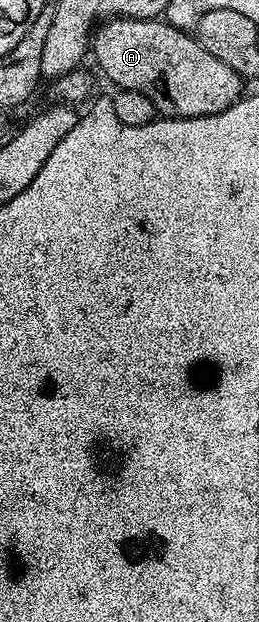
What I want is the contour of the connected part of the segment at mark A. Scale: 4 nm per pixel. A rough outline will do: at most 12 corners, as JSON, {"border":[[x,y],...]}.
{"border":[[110,17],[91,57],[162,118],[206,117],[243,78],[164,19]]}

